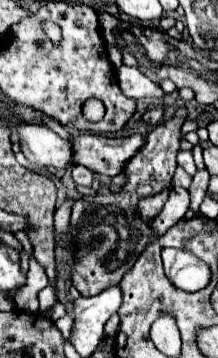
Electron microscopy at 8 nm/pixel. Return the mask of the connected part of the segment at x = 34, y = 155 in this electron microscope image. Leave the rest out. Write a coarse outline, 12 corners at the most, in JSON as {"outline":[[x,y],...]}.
{"outline":[[19,123],[21,151],[39,167],[67,167],[71,141]]}

